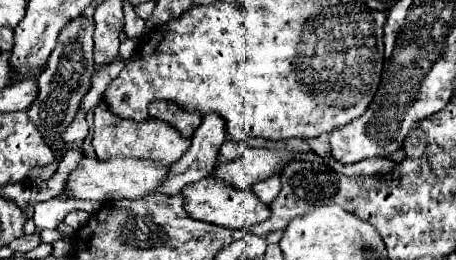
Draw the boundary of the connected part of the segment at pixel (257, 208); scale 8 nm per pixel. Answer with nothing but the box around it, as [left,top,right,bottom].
[181,175,269,229]

